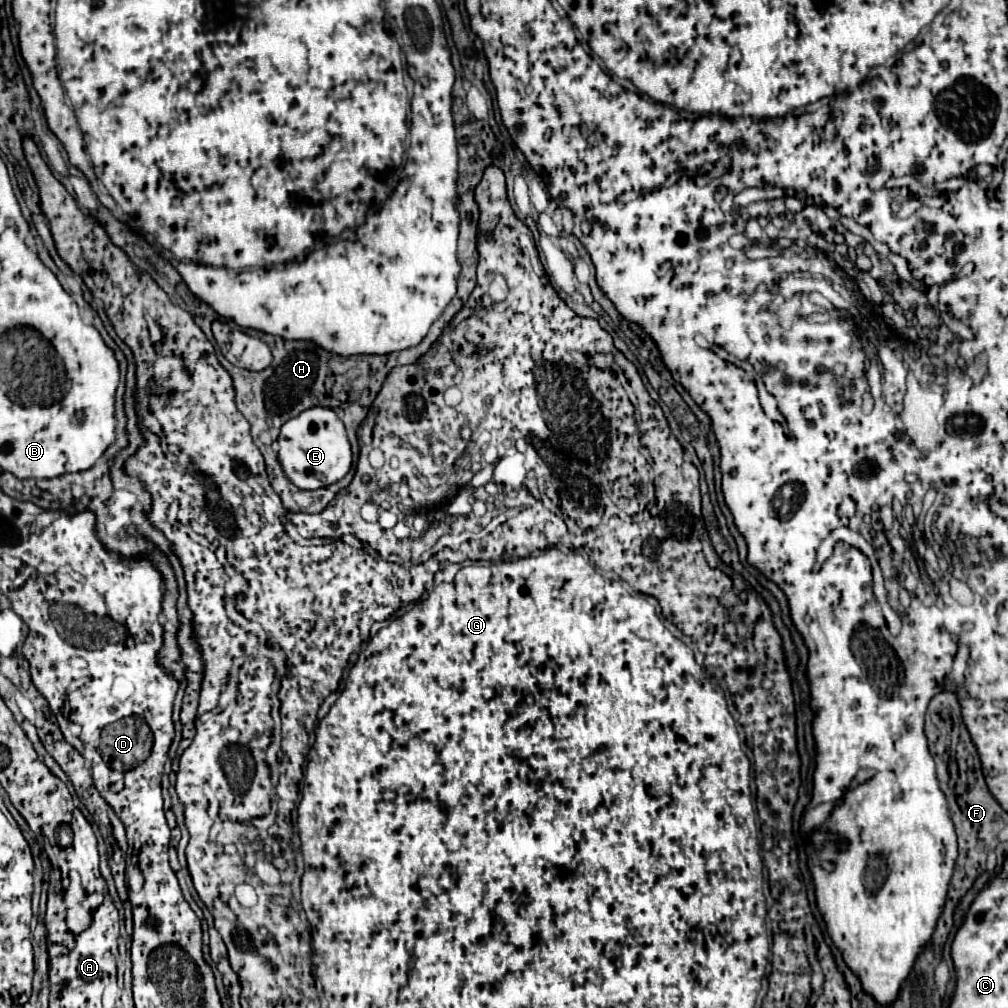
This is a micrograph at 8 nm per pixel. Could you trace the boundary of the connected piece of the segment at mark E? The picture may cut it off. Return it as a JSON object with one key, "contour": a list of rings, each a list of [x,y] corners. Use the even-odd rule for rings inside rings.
{"contour":[[[312,406],[288,420],[278,436],[278,460],[286,476],[302,490],[316,490],[342,480],[352,466],[352,448],[338,414],[332,408]]]}

